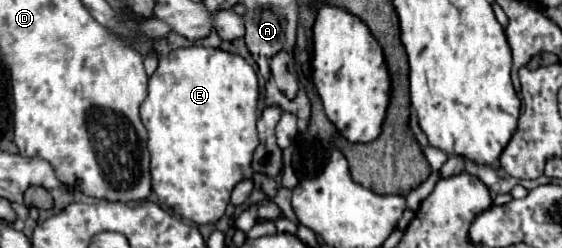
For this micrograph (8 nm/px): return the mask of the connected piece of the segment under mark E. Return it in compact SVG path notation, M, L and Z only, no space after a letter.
M190 46L178 48L158 62L148 84L148 96L140 106L140 116L148 130L152 190L164 206L196 224L214 224L224 216L234 186L240 180L252 178L252 154L258 146L256 102L256 72L238 54Z

